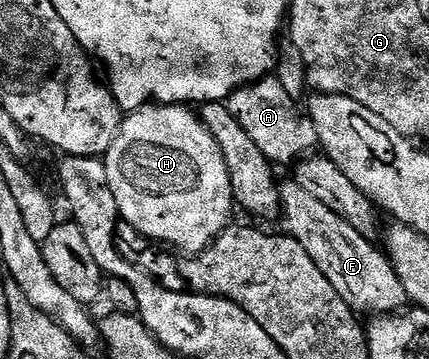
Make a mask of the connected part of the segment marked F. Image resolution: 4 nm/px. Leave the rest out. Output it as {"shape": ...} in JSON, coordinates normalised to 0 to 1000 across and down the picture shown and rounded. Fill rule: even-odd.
{"shape":[[[688,504],[657,507],[653,526],[660,613],[674,630],[667,632],[671,652],[697,671],[706,694],[716,694],[725,727],[744,738],[753,772],[781,794],[781,816],[790,816],[814,855],[834,872],[872,866],[867,875],[886,883],[932,869],[946,852],[939,783],[930,783],[904,708],[872,669],[846,660],[846,649],[800,616],[800,604],[772,593],[772,582],[762,582],[753,560],[725,549],[706,515]]]}

